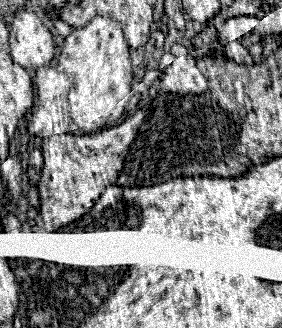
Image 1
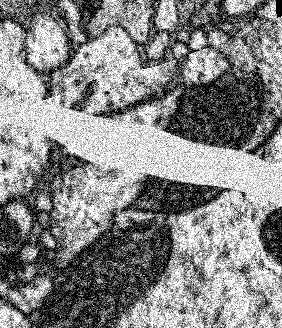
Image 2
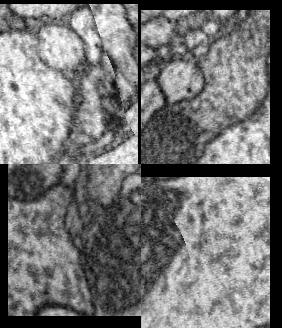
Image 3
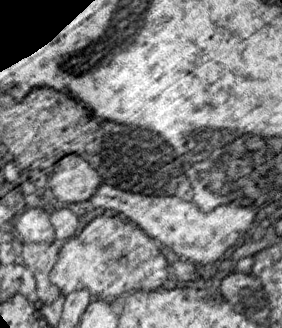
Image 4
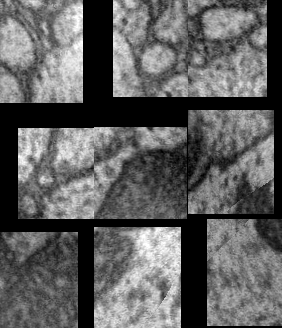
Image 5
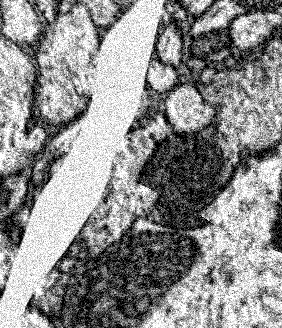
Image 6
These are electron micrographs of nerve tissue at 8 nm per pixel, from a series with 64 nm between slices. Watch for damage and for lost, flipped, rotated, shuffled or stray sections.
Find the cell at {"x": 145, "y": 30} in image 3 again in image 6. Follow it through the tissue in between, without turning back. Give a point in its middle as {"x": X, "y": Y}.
{"x": 168, "y": 51}

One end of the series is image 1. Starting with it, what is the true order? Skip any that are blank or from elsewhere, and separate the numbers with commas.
1, 2, 5, 6, 4, 3

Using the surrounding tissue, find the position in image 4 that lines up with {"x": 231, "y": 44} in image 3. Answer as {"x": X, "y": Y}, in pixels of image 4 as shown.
{"x": 23, "y": 143}

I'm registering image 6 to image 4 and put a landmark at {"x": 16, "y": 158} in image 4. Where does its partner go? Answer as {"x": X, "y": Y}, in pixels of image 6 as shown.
{"x": 233, "y": 70}

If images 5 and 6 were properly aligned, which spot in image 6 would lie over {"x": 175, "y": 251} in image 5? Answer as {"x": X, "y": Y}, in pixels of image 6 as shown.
{"x": 233, "y": 249}

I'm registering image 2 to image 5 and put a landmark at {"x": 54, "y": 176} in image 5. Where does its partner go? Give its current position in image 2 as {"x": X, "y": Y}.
{"x": 68, "y": 162}

